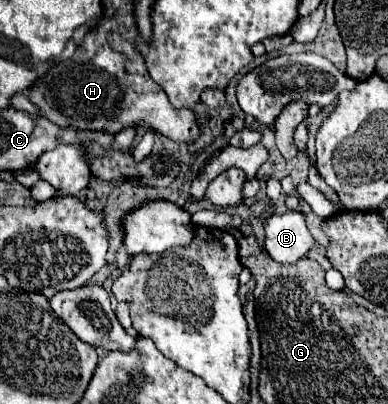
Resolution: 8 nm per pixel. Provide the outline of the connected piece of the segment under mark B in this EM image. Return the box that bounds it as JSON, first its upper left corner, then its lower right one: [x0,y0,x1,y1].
[265,210,313,264]

